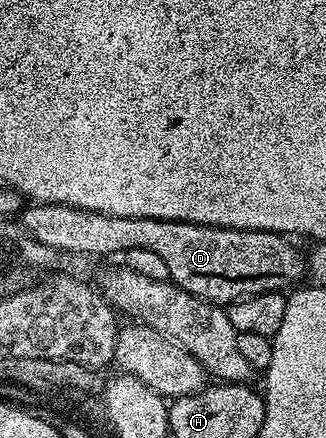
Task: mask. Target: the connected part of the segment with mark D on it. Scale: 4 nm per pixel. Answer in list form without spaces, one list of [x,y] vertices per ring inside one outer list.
[[[38,202],[28,203],[18,213],[17,220],[34,240],[49,246],[56,254],[80,252],[83,256],[118,257],[129,250],[153,250],[153,254],[158,254],[165,261],[165,266],[169,266],[170,283],[176,284],[189,294],[200,296],[210,304],[220,306],[236,304],[245,296],[256,296],[262,292],[283,292],[298,285],[302,281],[299,279],[307,272],[304,253],[299,253],[286,235],[277,232],[254,232],[248,228],[215,228],[212,224],[186,224],[180,220],[117,218],[64,204]]]

